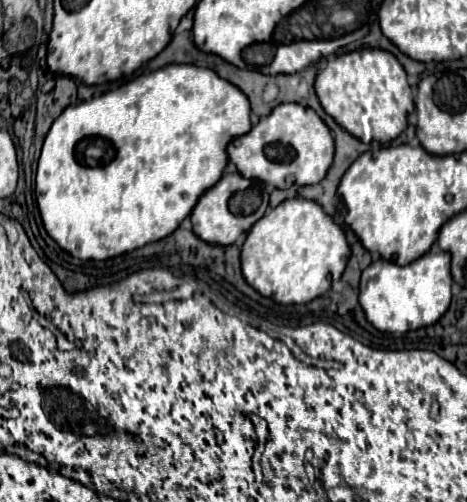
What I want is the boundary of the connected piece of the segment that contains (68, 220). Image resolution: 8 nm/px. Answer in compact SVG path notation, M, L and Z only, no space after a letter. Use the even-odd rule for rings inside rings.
M169 64L155 72L137 76L137 78L125 82L123 86L119 86L117 90L111 90L99 98L91 98L89 102L81 102L77 106L67 106L59 114L59 118L51 124L51 128L45 136L39 164L37 164L37 176L35 176L37 206L39 206L39 214L41 214L47 234L65 252L69 252L71 256L75 256L79 260L109 260L109 258L121 256L125 252L137 250L145 244L151 244L151 242L157 242L161 238L169 236L191 214L199 196L203 192L207 192L223 176L223 170L227 166L227 150L225 148L231 142L231 138L243 136L251 130L249 114L251 114L249 100L235 84L219 78L209 68L201 68L201 66L193 66L193 64Z

